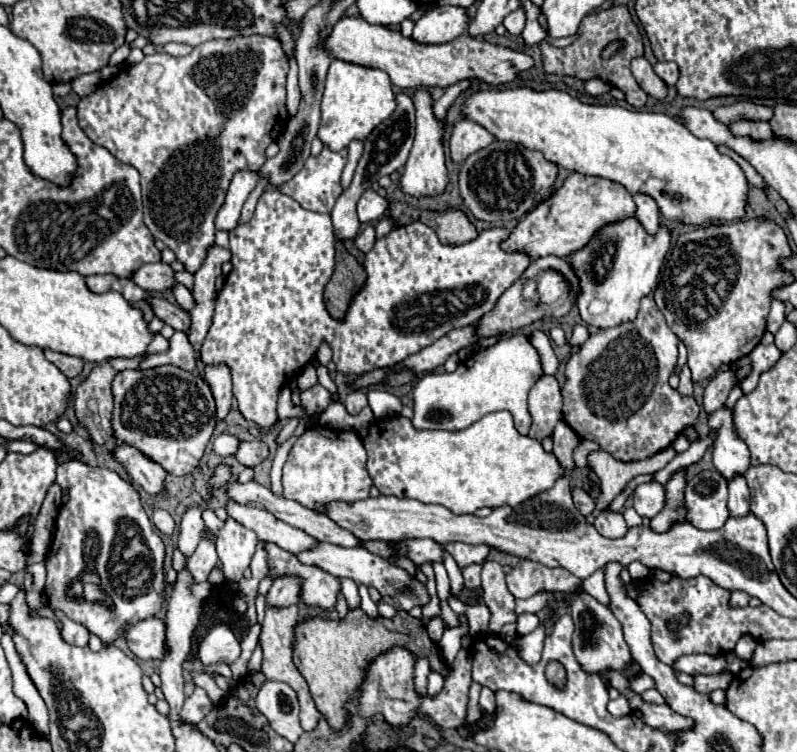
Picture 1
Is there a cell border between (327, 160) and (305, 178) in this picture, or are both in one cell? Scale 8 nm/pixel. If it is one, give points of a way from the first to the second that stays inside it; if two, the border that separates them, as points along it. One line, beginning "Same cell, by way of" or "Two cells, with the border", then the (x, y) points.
Same cell, by way of (320, 172)

